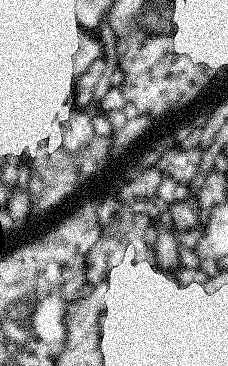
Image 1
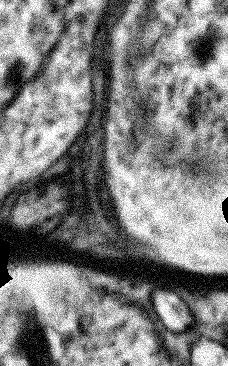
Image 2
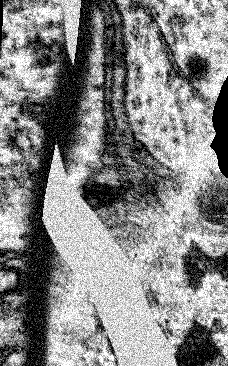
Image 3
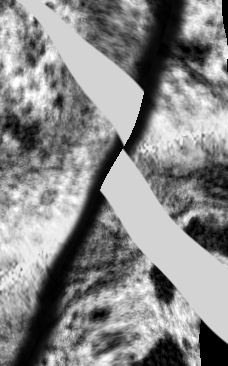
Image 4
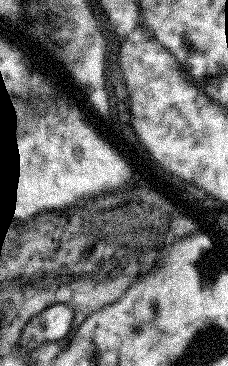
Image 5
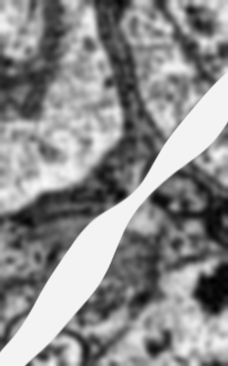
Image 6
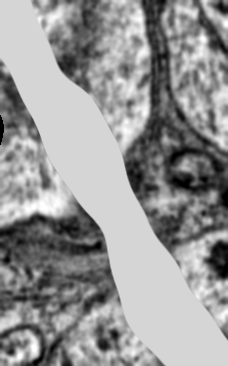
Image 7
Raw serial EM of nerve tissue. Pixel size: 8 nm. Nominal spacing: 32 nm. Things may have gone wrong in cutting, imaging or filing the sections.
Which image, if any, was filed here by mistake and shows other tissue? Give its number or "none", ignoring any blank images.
1

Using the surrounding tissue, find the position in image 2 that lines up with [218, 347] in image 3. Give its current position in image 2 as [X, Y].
[14, 334]

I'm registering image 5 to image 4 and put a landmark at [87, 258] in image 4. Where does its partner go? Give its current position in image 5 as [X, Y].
[146, 236]

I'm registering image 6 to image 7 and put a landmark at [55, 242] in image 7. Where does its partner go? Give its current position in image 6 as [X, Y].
[59, 213]

